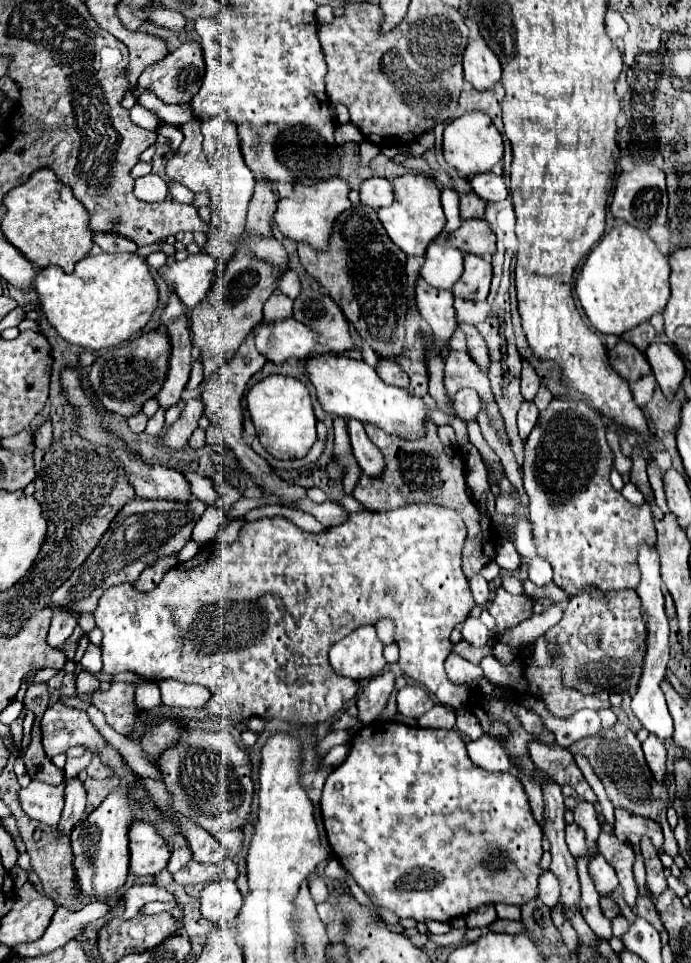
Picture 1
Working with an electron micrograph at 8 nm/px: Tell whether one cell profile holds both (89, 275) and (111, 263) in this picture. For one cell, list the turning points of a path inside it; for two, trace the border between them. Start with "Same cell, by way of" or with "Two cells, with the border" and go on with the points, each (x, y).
Same cell, by way of (101, 268)

